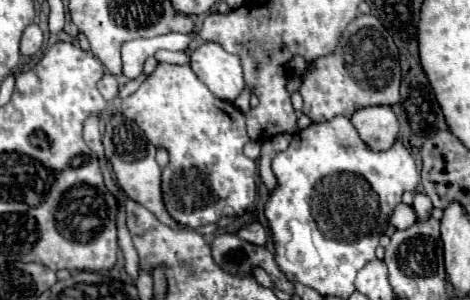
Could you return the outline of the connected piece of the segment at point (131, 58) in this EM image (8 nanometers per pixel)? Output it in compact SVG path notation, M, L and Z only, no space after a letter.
M165 33L165 35L159 35L159 37L151 37L151 39L133 39L133 41L127 41L121 47L123 75L127 79L139 77L141 71L143 71L145 59L155 53L155 47L157 47L157 51L163 49L165 41L181 41L181 49L183 49L183 43L187 43L187 47L189 47L189 43L193 41L193 37L195 35L185 35L185 33Z

